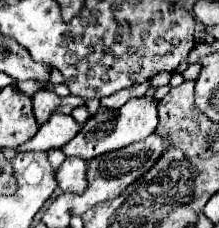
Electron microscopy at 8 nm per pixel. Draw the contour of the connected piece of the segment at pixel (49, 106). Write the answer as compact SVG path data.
M40 90L32 96L32 106L34 106L34 116L38 120L38 124L44 124L52 112L62 112L62 114L70 114L76 106L84 104L82 98L78 96L66 96L60 98L58 94L54 94L52 90Z

